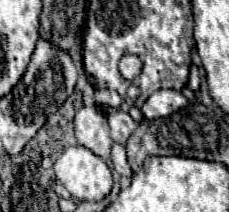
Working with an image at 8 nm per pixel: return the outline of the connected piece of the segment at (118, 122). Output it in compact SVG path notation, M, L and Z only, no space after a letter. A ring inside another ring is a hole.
M114 112L114 114L108 114L108 122L110 122L110 136L114 142L118 144L126 144L126 140L130 138L130 134L138 128L138 124L130 118L130 114L126 112Z

